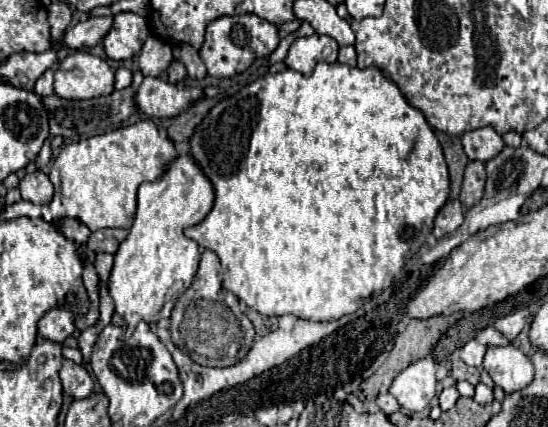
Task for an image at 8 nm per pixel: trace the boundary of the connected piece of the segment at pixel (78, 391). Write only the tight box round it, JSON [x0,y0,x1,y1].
[59,359,93,399]

